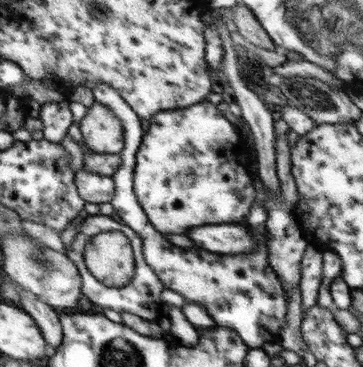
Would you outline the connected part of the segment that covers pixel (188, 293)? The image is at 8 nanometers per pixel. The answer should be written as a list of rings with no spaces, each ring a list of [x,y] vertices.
[[[98,82],[92,90],[95,98],[112,108],[125,127],[126,143],[120,153],[123,162],[120,169],[113,175],[116,182],[116,198],[112,200],[112,205],[122,222],[132,227],[141,236],[146,262],[158,274],[166,288],[180,293],[186,303],[199,303],[200,307],[207,309],[217,327],[236,332],[248,347],[260,348],[260,327],[266,329],[268,325],[266,329],[268,333],[278,333],[278,327],[284,326],[288,310],[287,295],[281,280],[269,265],[266,251],[268,240],[265,231],[250,228],[256,253],[244,253],[244,255],[242,253],[220,255],[196,246],[182,249],[165,239],[165,235],[154,228],[136,196],[134,180],[137,153],[145,136],[142,118],[110,84]]]

